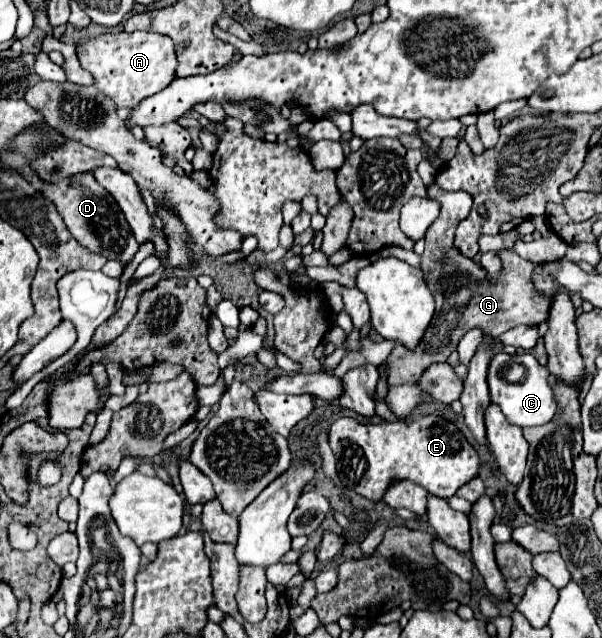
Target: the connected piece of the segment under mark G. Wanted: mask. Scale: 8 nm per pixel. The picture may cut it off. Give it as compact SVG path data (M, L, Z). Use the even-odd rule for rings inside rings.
M435 181L427 187L429 199L439 201L441 205L439 217L433 221L433 225L427 229L425 237L425 251L421 255L421 269L425 273L427 287L431 289L437 309L435 317L425 331L425 337L421 345L415 349L415 353L409 353L401 347L393 347L387 361L387 383L389 385L399 385L405 381L419 381L423 371L433 365L447 361L447 357L457 349L459 339L469 331L469 329L483 329L491 333L493 337L499 337L501 333L517 327L517 325L539 325L549 317L549 303L543 297L537 297L533 293L533 283L529 283L529 277L533 273L531 261L519 257L517 253L511 251L501 251L499 257L503 261L503 271L501 277L497 279L495 285L489 283L487 271L477 265L473 259L467 259L457 251L454 246L454 234L457 225L465 219L472 208L473 201L467 193L461 191L443 191L441 187L435 185Z

